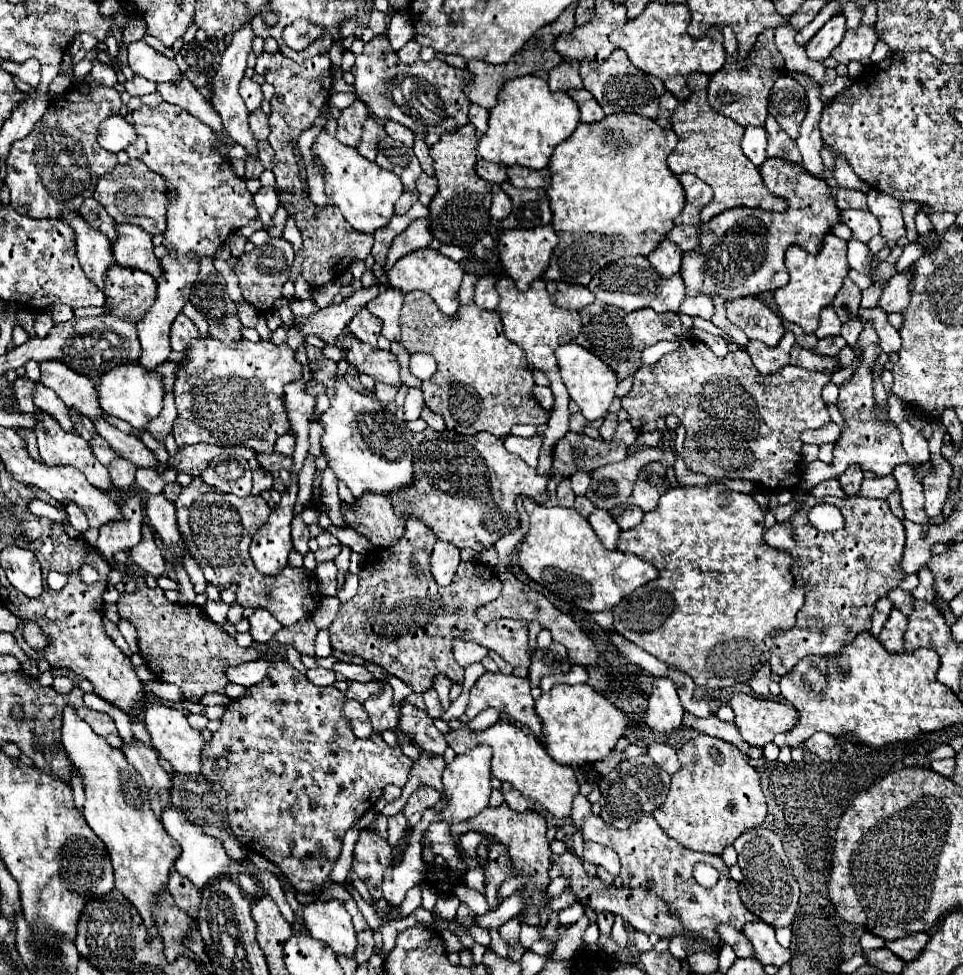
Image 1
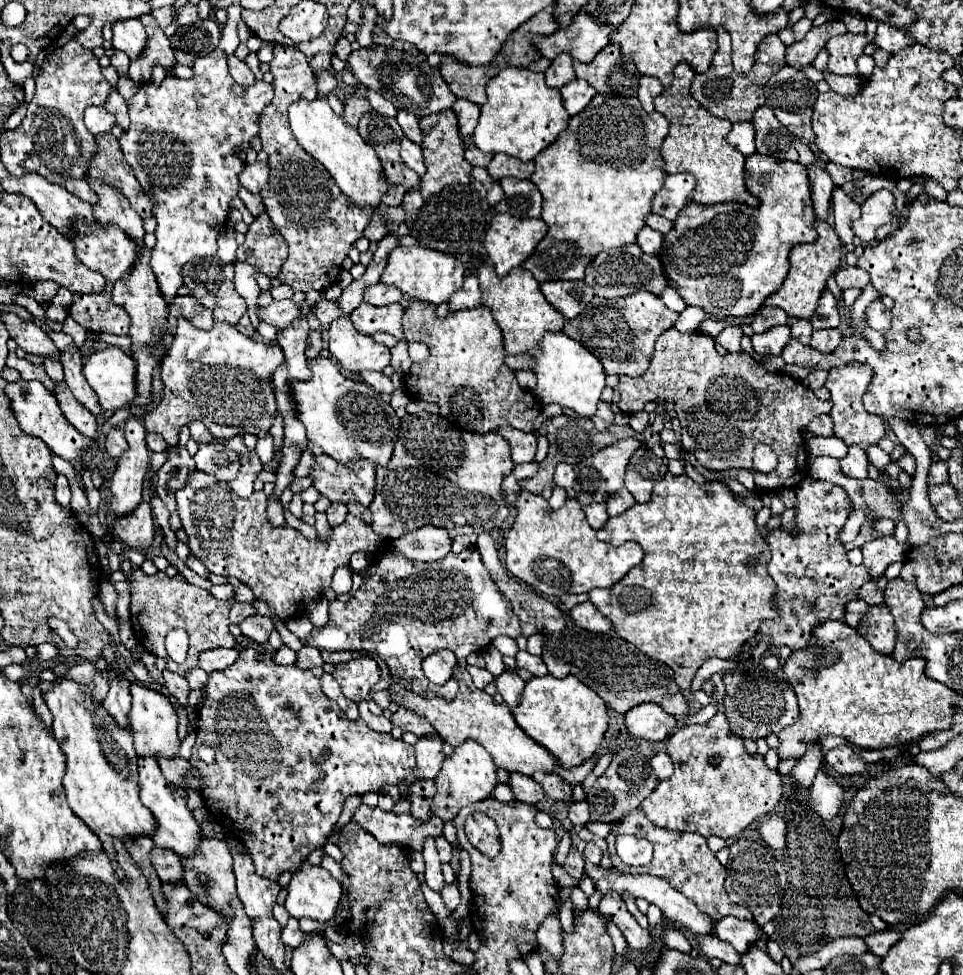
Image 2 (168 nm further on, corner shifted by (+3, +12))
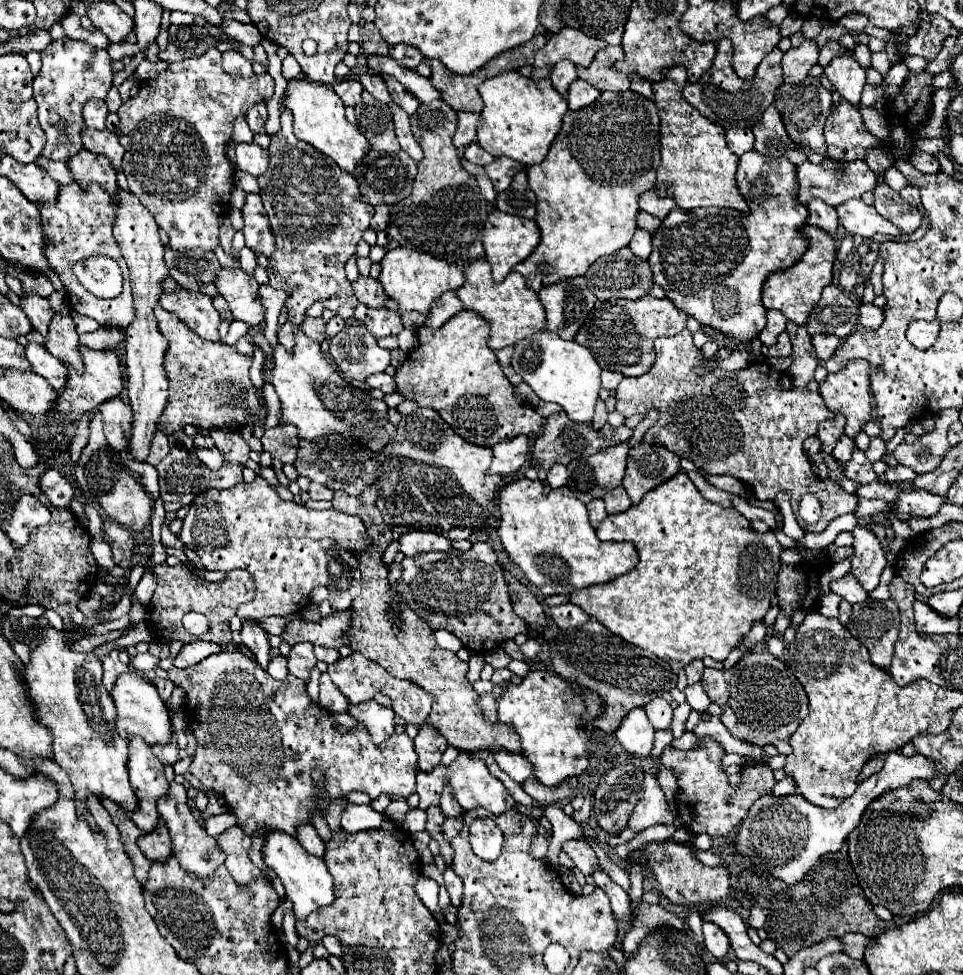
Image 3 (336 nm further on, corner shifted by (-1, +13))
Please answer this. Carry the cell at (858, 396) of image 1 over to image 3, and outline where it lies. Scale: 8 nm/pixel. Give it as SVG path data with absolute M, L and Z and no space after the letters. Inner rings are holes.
M866 361L850 363L846 369L838 373L828 373L828 377L820 383L820 395L824 397L830 411L846 417L844 433L854 439L862 433L864 425L872 421L872 397L870 397L870 365Z

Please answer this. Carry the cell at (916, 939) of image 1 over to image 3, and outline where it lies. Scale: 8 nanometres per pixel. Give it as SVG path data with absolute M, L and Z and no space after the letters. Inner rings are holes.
M848 933L840 939L844 941L844 953L848 953L850 957L856 957L856 959L862 959L868 945L876 943L874 937L866 937L866 935L860 935L860 933Z

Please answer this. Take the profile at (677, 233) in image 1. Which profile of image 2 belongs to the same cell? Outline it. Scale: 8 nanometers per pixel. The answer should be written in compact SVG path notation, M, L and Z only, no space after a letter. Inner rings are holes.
M650 214L650 216L646 218L646 226L650 226L652 230L658 230L660 234L666 234L666 232L668 232L668 228L672 228L672 222L670 222L670 220L666 220L664 216Z

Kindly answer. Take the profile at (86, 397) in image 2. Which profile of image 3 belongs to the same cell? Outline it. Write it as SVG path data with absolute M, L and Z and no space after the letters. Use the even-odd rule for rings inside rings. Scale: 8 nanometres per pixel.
M54 315L50 321L50 333L46 339L46 349L62 363L72 363L78 373L84 373L78 351L78 333L70 315Z

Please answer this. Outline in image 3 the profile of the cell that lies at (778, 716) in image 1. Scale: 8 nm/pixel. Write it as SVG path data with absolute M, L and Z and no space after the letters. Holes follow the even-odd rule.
M750 651L730 669L704 669L702 685L712 701L716 701L724 713L720 721L726 729L756 745L770 745L776 739L790 739L802 719L808 715L808 697L794 677L794 673L774 655Z

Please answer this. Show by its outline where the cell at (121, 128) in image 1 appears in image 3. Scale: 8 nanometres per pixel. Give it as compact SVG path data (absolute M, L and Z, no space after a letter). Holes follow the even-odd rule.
M88 101L84 105L84 123L86 127L94 127L94 129L104 129L106 127L106 115L108 115L108 107L104 101Z

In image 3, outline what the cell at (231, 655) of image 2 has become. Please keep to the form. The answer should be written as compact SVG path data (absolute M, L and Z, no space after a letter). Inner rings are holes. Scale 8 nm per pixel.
M196 639L196 641L192 641L192 643L188 643L188 645L182 647L182 651L178 653L178 657L174 659L174 667L180 667L180 669L192 667L194 663L200 663L202 659L206 659L208 655L214 655L214 653L220 653L220 651L222 651L220 645Z

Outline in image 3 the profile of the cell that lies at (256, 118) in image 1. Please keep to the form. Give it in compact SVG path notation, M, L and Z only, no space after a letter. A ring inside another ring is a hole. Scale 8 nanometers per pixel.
M208 49L204 55L200 57L192 57L180 63L172 63L168 67L168 71L156 79L148 79L140 83L140 91L136 97L130 97L128 101L124 101L118 109L118 117L120 117L120 127L116 131L116 137L120 141L120 145L126 149L124 153L124 175L128 177L128 185L130 191L140 199L140 203L156 217L156 223L160 229L164 229L170 237L168 241L168 249L172 251L188 251L188 249L204 249L204 251L214 251L220 245L218 239L218 227L220 227L220 217L224 215L224 209L230 207L230 193L234 191L234 169L232 163L226 157L226 143L232 139L232 129L234 129L234 121L242 115L246 115L246 111L256 105L256 103L266 103L272 99L274 95L274 79L264 73L264 75L254 75L254 77L240 77L240 75L230 75L222 69L222 61L220 61L222 53L218 49Z

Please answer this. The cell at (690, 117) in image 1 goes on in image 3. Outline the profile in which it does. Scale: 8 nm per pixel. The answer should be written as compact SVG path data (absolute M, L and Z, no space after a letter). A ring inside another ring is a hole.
M674 67L666 73L666 79L654 83L656 107L660 113L660 147L662 163L658 167L656 189L660 195L672 195L676 205L684 211L696 207L732 207L748 213L748 203L736 189L738 157L728 149L724 129L706 117L702 117L692 105L684 101L682 89L688 83L686 69Z

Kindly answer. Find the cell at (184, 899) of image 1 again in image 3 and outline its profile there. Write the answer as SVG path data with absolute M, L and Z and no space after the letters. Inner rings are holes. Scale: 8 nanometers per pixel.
M160 821L154 833L140 837L140 849L152 863L166 863L172 857L172 841L164 821Z

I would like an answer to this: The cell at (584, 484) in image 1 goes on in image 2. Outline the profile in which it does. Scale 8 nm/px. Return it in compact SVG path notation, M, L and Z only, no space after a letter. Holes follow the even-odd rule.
M560 464L554 470L554 484L560 488L572 488L574 484L574 470L570 464Z

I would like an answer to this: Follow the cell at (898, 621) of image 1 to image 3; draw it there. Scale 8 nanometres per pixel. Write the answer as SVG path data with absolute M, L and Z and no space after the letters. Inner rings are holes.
M868 599L854 605L848 631L870 651L870 659L874 665L888 669L894 645L898 641L898 625L900 617L892 599Z

